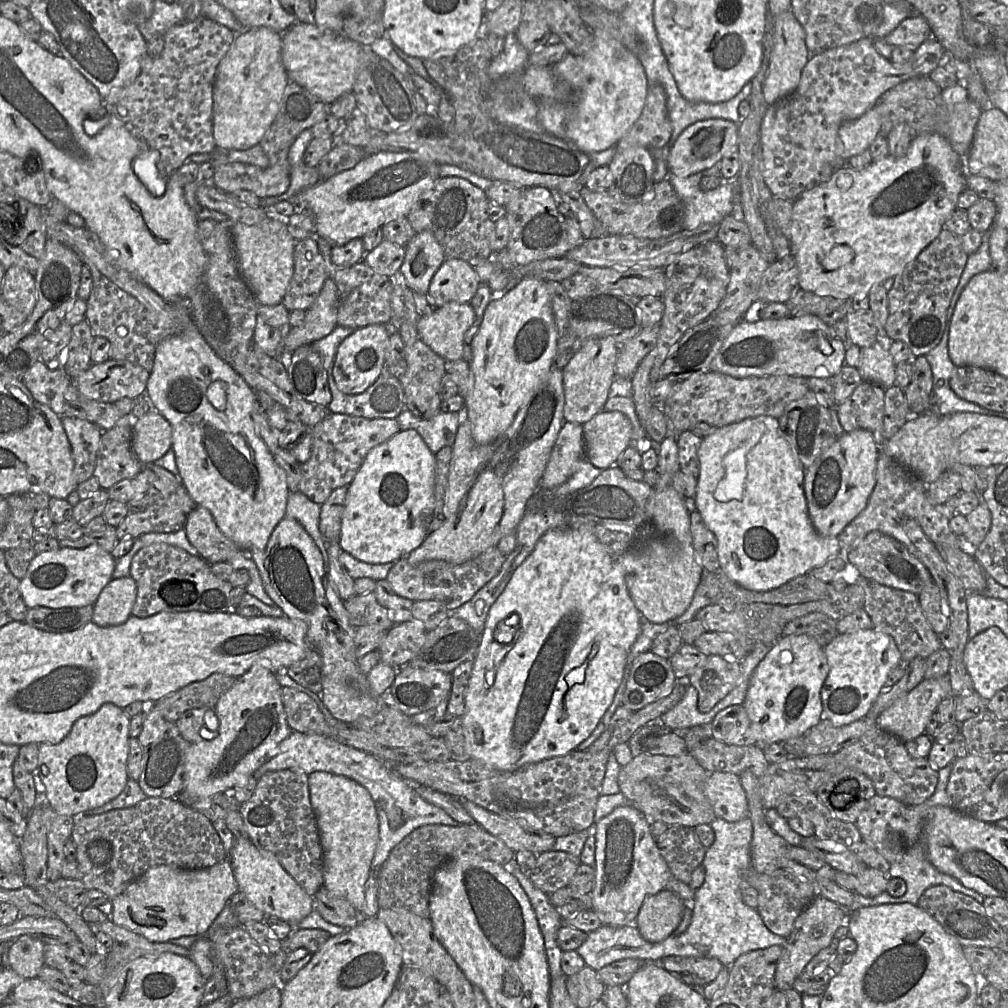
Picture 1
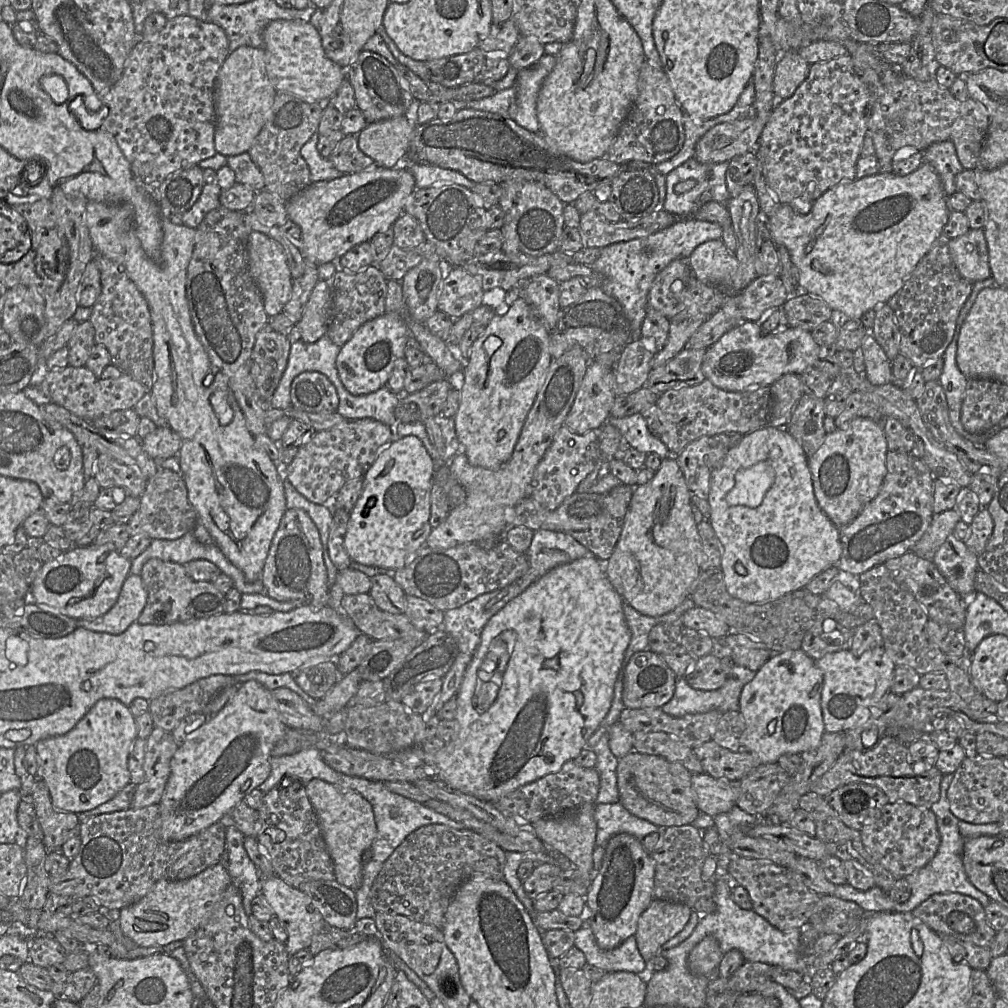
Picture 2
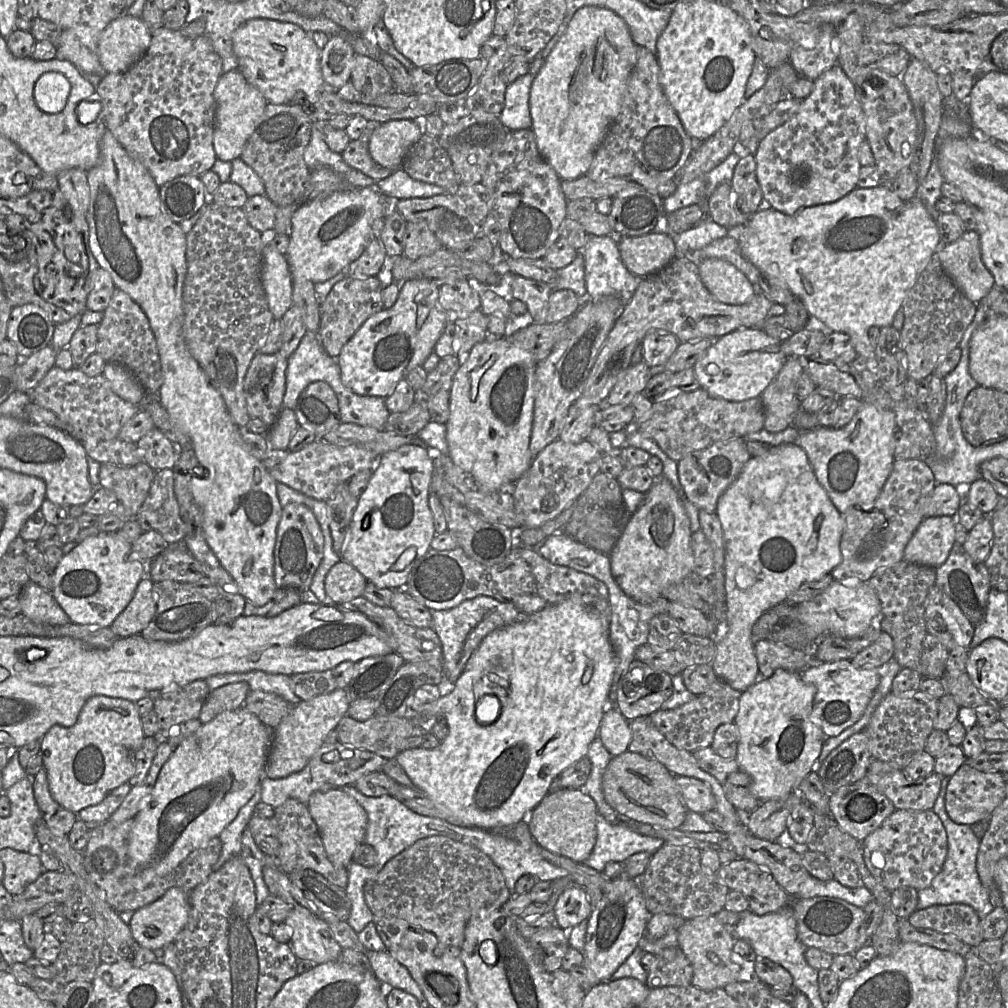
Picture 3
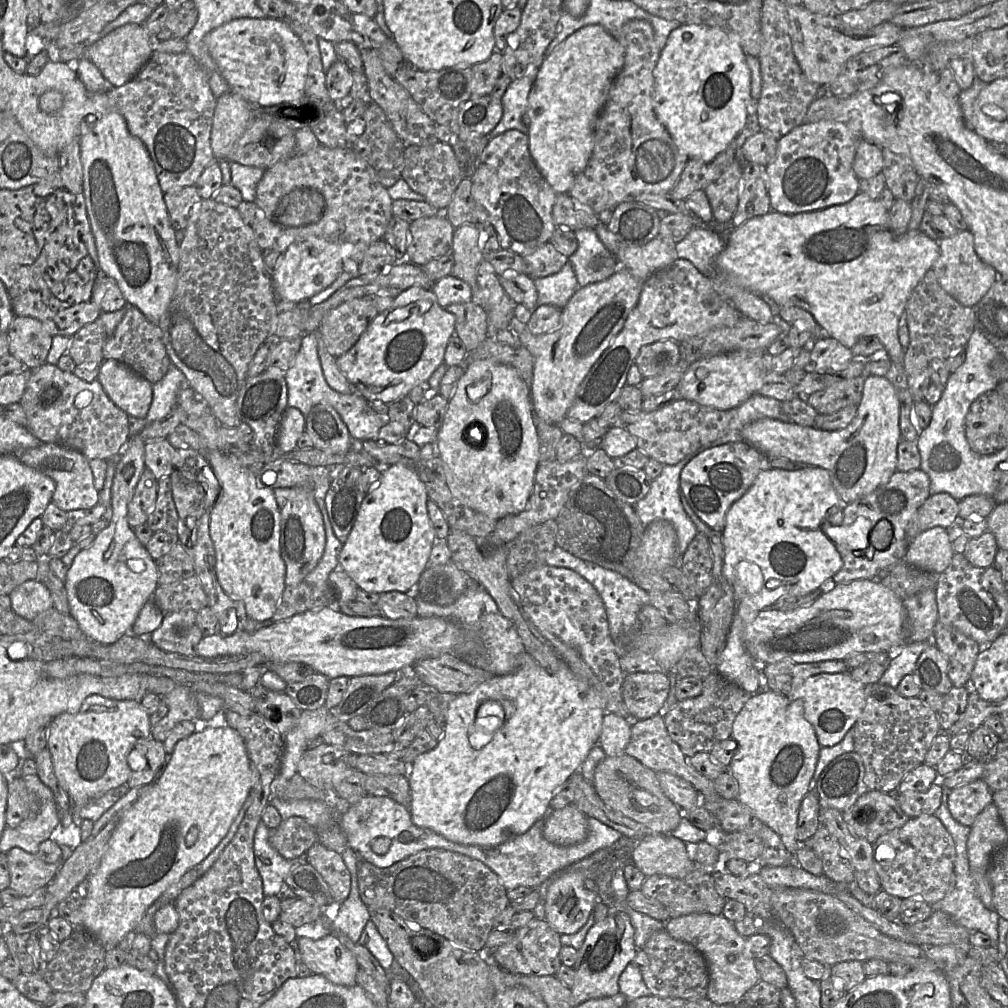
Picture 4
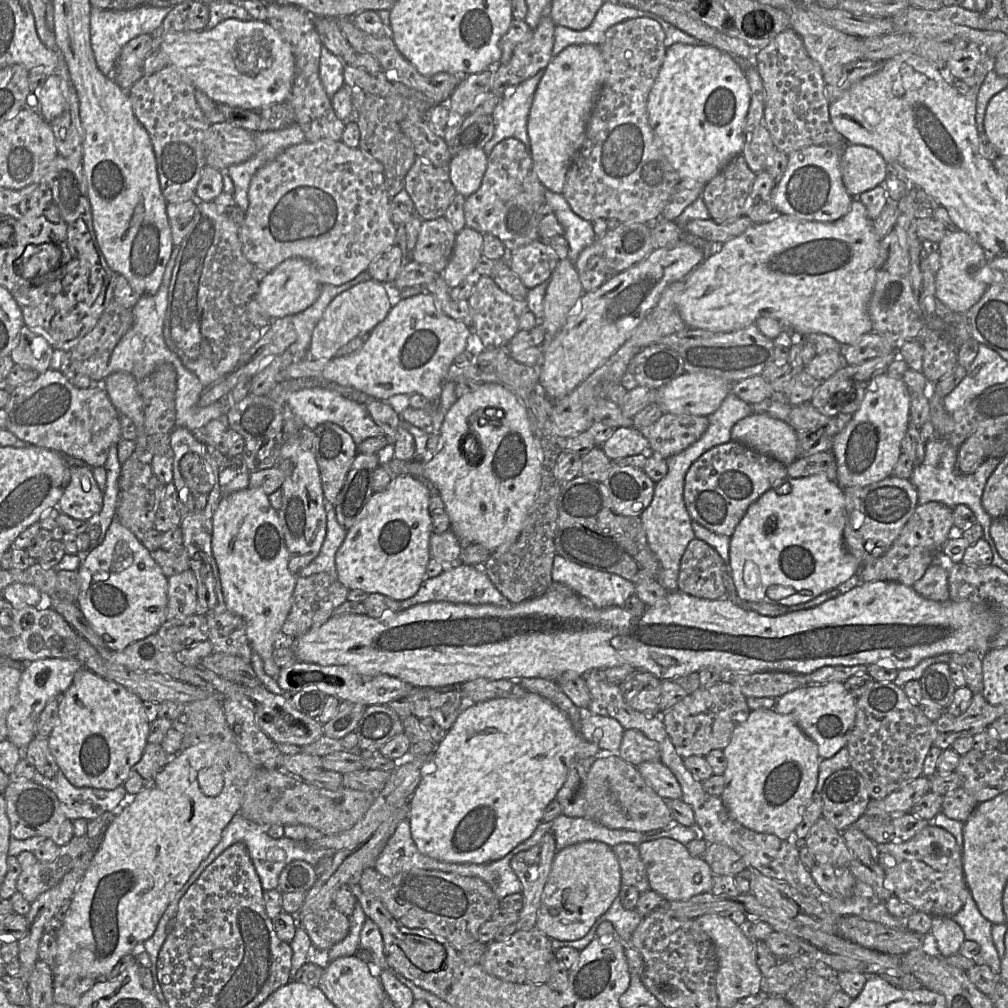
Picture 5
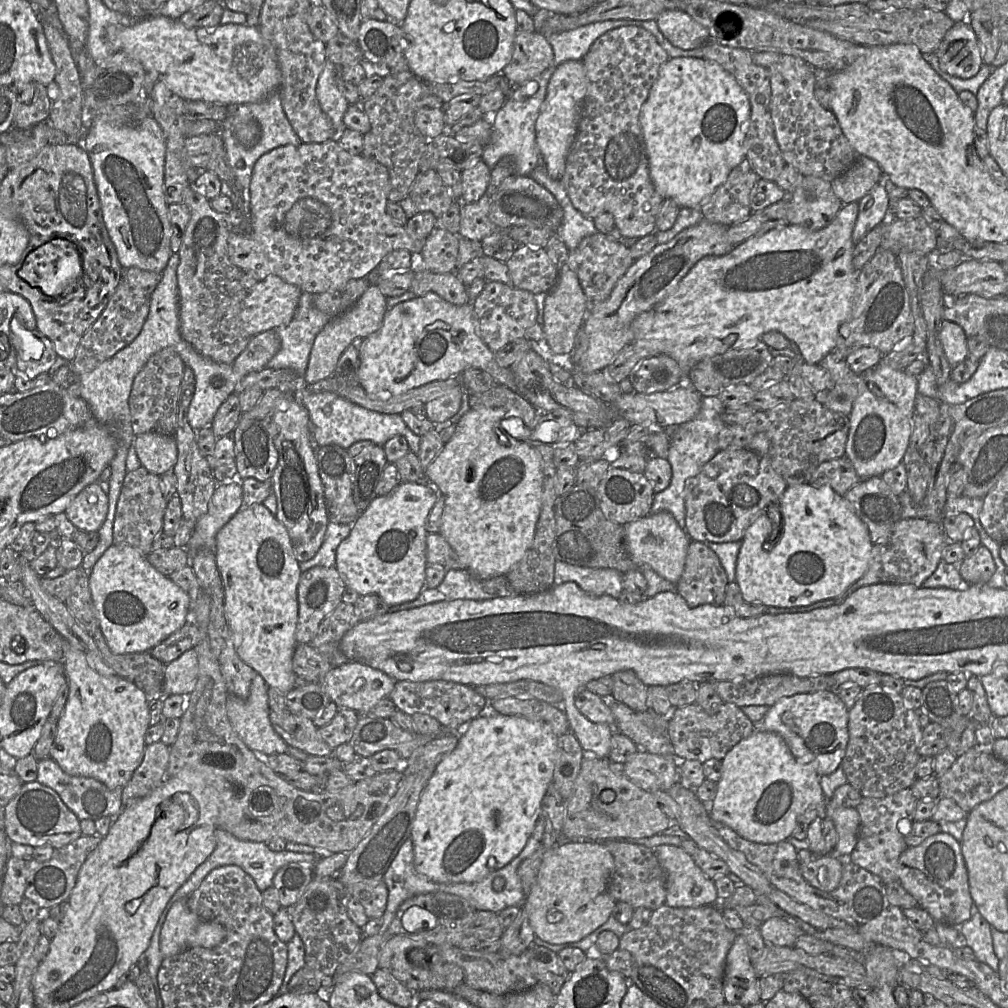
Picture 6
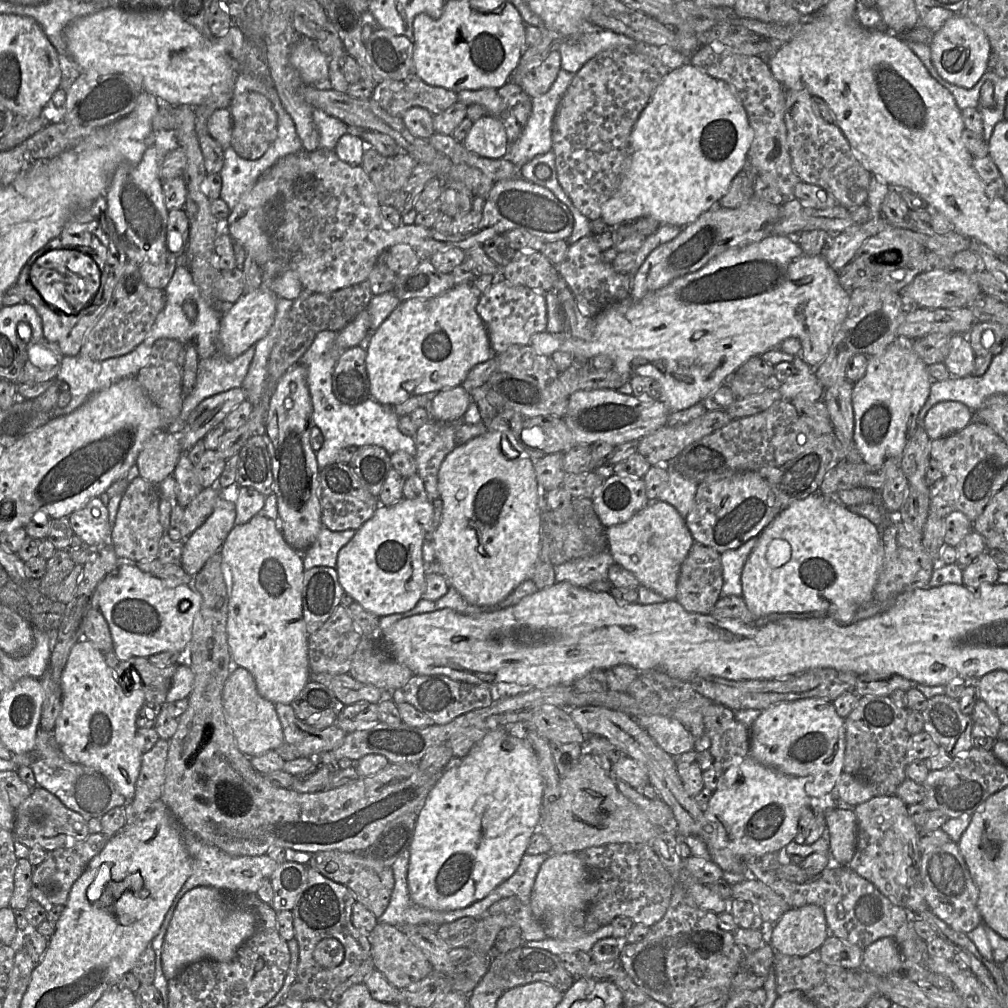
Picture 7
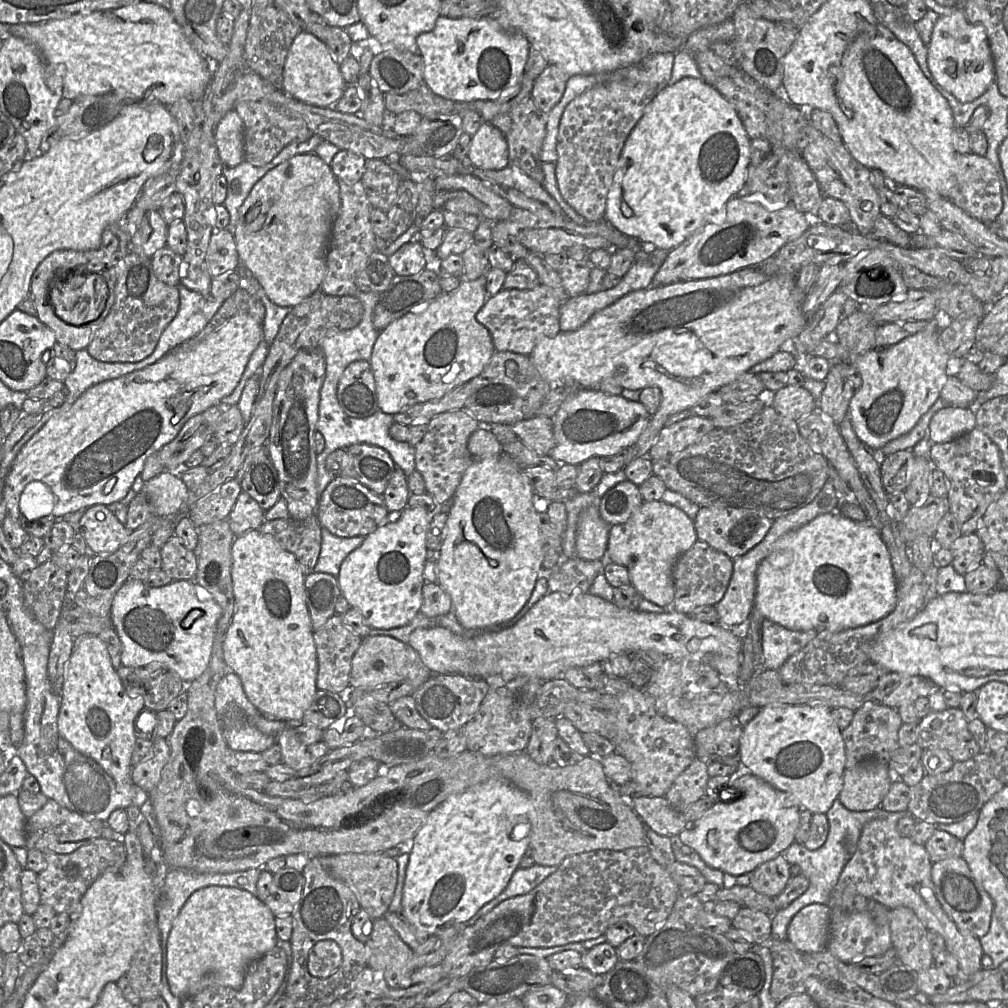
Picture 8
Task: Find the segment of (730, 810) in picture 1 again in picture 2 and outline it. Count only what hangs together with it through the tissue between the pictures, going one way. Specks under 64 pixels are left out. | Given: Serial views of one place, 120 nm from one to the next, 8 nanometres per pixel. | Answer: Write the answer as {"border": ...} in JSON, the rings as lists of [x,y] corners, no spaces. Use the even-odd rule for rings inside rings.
{"border":[[[706,772],[693,774],[692,789],[701,813],[714,817],[729,811],[736,805],[739,796],[739,780],[714,778]]]}

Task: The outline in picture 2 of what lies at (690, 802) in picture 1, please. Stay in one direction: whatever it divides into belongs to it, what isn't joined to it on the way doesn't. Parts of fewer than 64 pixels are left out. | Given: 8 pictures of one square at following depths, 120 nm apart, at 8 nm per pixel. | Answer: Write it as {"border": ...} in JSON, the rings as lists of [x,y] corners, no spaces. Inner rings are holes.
{"border":[[[633,750],[618,760],[620,803],[634,816],[647,820],[660,829],[691,824],[700,814],[692,789],[692,775],[679,762]]]}

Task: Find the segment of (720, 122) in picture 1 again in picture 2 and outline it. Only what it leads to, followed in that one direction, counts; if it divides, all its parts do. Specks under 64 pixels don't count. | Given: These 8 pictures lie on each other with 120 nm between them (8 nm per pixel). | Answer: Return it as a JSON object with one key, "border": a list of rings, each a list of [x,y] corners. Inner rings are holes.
{"border":[[[756,116],[715,125],[697,142],[693,158],[703,164],[729,162],[748,151],[755,151],[768,120],[769,117]]]}

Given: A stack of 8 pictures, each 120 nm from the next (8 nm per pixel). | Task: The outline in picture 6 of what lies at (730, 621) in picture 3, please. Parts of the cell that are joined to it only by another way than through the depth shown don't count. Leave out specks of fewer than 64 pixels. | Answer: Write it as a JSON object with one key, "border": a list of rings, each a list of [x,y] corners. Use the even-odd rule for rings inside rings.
{"border":[[[787,486],[777,504],[760,512],[746,529],[735,582],[748,603],[790,608],[843,595],[867,571],[873,543],[850,502],[831,486]],[[772,511],[778,511],[774,517]]]}

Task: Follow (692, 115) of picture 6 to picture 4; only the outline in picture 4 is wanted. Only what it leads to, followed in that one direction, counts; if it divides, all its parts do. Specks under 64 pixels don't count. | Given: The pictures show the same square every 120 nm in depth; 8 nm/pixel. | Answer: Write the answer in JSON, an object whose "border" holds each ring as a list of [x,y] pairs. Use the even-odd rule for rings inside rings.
{"border":[[[680,24],[672,30],[653,70],[653,108],[679,150],[689,158],[712,161],[743,129],[750,96],[750,70],[737,38],[730,32],[703,24]]]}

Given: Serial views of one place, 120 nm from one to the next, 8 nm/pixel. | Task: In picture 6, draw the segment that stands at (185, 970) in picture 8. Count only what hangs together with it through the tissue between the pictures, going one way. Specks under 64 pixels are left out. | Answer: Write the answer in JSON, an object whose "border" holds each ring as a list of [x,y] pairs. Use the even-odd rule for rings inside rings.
{"border":[[[186,899],[176,901],[169,911],[160,935],[163,958],[194,947],[214,948],[226,937],[224,927],[201,920],[190,911]]]}

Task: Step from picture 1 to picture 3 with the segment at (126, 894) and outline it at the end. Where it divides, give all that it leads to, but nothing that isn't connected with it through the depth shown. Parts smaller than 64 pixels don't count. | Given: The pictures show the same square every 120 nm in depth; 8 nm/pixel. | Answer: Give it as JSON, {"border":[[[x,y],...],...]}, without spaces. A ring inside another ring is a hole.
{"border":[[[170,888],[160,899],[134,911],[129,928],[140,946],[153,951],[175,941],[189,920],[189,892]]]}

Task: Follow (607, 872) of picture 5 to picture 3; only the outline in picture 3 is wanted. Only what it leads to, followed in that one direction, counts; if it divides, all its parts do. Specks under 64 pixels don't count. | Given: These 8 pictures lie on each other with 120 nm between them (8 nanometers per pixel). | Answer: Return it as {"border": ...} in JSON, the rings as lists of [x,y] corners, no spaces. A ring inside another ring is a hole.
{"border":[[[577,885],[566,888],[559,896],[553,912],[558,927],[567,930],[589,918],[592,911],[585,889]]]}

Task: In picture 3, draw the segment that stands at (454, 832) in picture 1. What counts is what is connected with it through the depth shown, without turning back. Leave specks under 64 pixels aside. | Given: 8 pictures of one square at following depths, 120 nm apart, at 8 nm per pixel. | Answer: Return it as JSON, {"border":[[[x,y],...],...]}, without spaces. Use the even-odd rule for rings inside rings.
{"border":[[[443,835],[417,840],[390,859],[374,878],[365,883],[363,891],[365,902],[374,915],[391,915],[435,934],[439,940],[434,950],[436,956],[442,955],[447,946],[461,948],[470,918],[481,909],[502,908],[512,896],[500,868],[487,854]]]}

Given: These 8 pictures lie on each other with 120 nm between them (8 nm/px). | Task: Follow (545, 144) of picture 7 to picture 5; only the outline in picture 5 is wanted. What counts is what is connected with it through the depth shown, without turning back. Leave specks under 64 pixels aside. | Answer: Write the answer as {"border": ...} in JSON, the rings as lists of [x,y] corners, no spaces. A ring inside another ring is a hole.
{"border":[[[539,70],[534,76],[505,91],[492,113],[495,125],[494,135],[483,147],[487,157],[493,148],[506,138],[518,139],[530,154],[528,116],[534,93],[543,74],[544,70]]]}

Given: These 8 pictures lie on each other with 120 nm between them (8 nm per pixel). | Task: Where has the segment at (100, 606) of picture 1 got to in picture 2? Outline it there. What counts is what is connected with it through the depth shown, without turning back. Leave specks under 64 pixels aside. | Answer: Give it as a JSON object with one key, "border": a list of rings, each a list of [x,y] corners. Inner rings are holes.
{"border":[[[129,574],[125,579],[116,603],[104,615],[78,619],[77,627],[95,632],[121,634],[142,613],[147,602],[147,591],[140,575]]]}

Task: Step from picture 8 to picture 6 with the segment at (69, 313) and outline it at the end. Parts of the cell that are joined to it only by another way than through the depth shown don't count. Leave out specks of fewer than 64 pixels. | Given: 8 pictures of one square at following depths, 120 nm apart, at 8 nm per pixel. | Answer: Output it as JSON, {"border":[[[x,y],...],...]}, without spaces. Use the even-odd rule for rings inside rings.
{"border":[[[53,239],[30,252],[21,264],[18,275],[30,286],[47,296],[69,293],[82,275],[82,262],[77,247],[67,239]]]}

